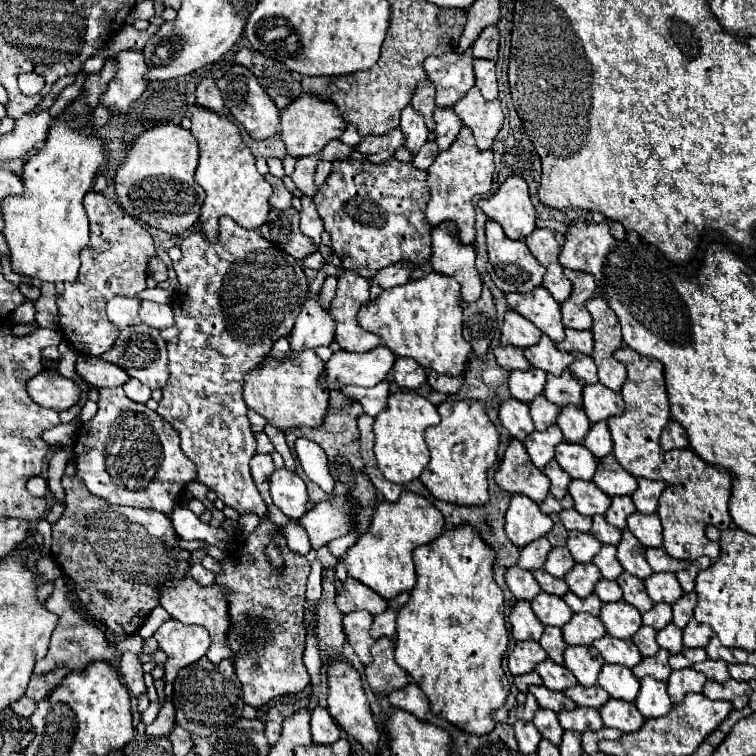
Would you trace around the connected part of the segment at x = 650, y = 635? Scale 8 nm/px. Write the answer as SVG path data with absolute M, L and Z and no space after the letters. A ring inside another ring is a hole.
M642 626L634 636L632 642L638 646L642 656L654 656L660 646L656 646L656 630L650 626Z

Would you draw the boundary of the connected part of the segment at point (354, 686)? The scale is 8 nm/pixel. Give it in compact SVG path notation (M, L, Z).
M336 660L328 666L326 670L328 674L328 712L332 714L332 718L336 720L336 724L348 734L352 736L356 742L360 742L370 754L378 754L380 752L380 736L382 730L376 724L368 700L366 700L366 692L362 688L362 680L360 674L354 670L352 664L344 662L344 660Z

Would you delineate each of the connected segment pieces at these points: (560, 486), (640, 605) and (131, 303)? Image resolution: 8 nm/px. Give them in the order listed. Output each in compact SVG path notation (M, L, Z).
M552 460L546 468L544 468L544 474L550 478L550 494L556 496L558 500L562 500L568 492L568 484L570 484L570 478L568 474L558 466L556 460Z
M622 572L616 582L620 584L620 588L624 592L622 600L628 602L628 604L632 604L638 612L646 612L646 610L650 610L654 606L654 602L648 598L648 594L646 594L644 584L642 584L640 578L636 578L636 576L628 574L628 572Z
M116 296L106 304L106 314L108 318L122 330L126 326L132 326L136 322L140 322L138 318L138 310L140 310L140 300L132 298L132 296Z

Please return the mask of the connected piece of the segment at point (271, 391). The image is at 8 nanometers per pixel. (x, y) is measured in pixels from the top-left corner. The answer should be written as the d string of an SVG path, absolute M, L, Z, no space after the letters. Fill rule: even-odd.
M304 350L300 354L290 352L288 360L278 362L270 356L264 366L250 372L244 382L244 402L250 410L258 412L268 420L268 424L286 432L290 428L316 428L322 426L328 410L328 390L318 384L320 374L324 372L324 362L316 356L314 350Z

